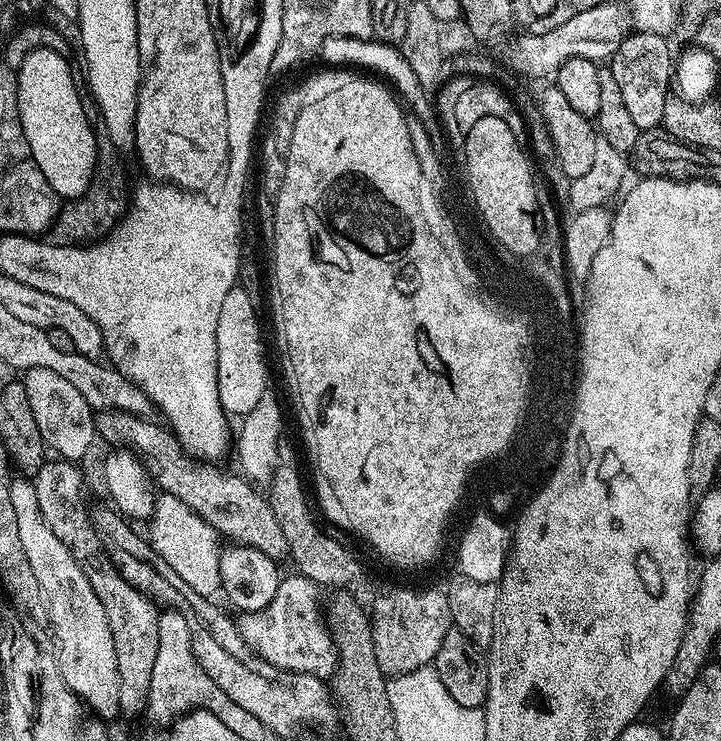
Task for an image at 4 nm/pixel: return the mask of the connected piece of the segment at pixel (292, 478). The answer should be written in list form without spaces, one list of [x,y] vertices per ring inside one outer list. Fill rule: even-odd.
[[[285,451],[279,457],[275,475],[266,484],[266,497],[289,543],[288,556],[296,563],[295,571],[299,575],[310,578],[325,589],[332,588],[331,590],[343,589],[348,583],[351,585],[357,579],[362,564],[352,557],[351,547],[344,543],[341,548],[336,548],[332,540],[324,540],[324,536],[316,532],[314,522],[317,517],[308,509],[308,496],[304,493],[304,484],[296,477],[294,453]]]

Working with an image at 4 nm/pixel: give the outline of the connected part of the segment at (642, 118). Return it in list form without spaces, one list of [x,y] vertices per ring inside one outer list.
[[[633,31],[610,57],[618,90],[622,90],[622,99],[626,102],[626,114],[630,114],[630,122],[641,130],[659,129],[664,122],[666,102],[670,99],[668,87],[670,90],[674,84],[674,53],[668,43],[669,37]]]

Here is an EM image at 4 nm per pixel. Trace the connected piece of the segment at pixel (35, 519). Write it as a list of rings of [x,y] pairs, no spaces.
[[[28,478],[15,479],[8,480],[10,503],[14,505],[14,519],[18,522],[18,539],[30,562],[30,570],[34,570],[34,578],[38,578],[40,592],[48,603],[48,622],[56,666],[66,686],[82,702],[83,707],[101,721],[109,722],[121,715],[118,702],[118,654],[114,654],[110,618],[106,618],[106,610],[102,610],[102,602],[98,602],[98,594],[94,594],[94,586],[90,586],[86,574],[82,574],[82,566],[78,566],[74,554],[62,546],[54,530],[50,530],[46,518],[42,518],[35,483]]]

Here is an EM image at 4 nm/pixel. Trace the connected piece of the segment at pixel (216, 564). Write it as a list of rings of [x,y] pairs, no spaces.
[[[163,493],[157,495],[156,505],[152,508],[147,539],[150,541],[155,552],[160,552],[162,558],[166,558],[166,563],[170,565],[183,579],[193,588],[198,590],[198,594],[212,598],[215,592],[221,591],[220,586],[220,554],[222,551],[222,540],[218,533],[208,525],[190,506],[179,501],[173,494]]]

